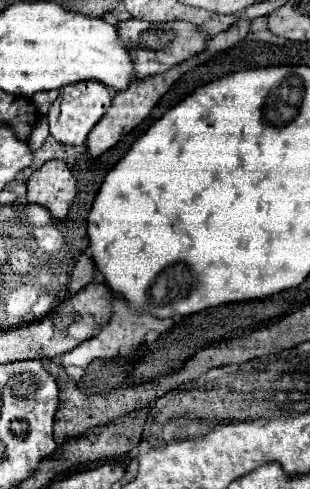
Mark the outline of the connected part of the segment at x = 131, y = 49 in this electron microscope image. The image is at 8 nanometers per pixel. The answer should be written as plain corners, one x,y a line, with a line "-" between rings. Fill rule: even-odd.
124,20
116,26
116,32
124,46
128,48
128,54
132,56
134,74
138,78
146,78
150,74
162,74
174,64
180,64
188,60
190,56
204,50
206,38
200,36
198,28
190,22
146,22
146,20
-
190,38
192,38
192,54
190,54

